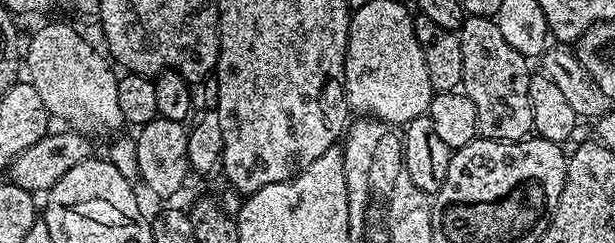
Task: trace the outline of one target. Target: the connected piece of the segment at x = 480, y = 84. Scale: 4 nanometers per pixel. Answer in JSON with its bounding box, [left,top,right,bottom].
[457,16,534,141]

